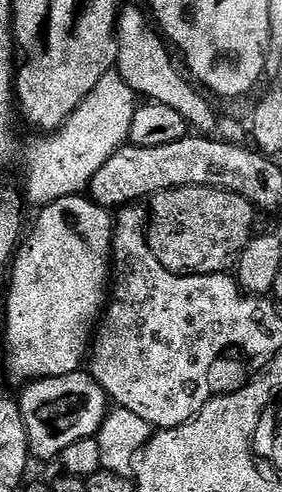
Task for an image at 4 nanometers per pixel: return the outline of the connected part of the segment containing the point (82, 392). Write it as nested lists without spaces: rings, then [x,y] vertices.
[[[76,372],[63,378],[40,378],[22,387],[23,395],[17,401],[23,410],[27,428],[31,431],[31,457],[58,459],[69,448],[69,444],[77,444],[77,440],[85,440],[98,435],[104,420],[109,413],[109,399],[101,384],[95,382],[90,373]]]

